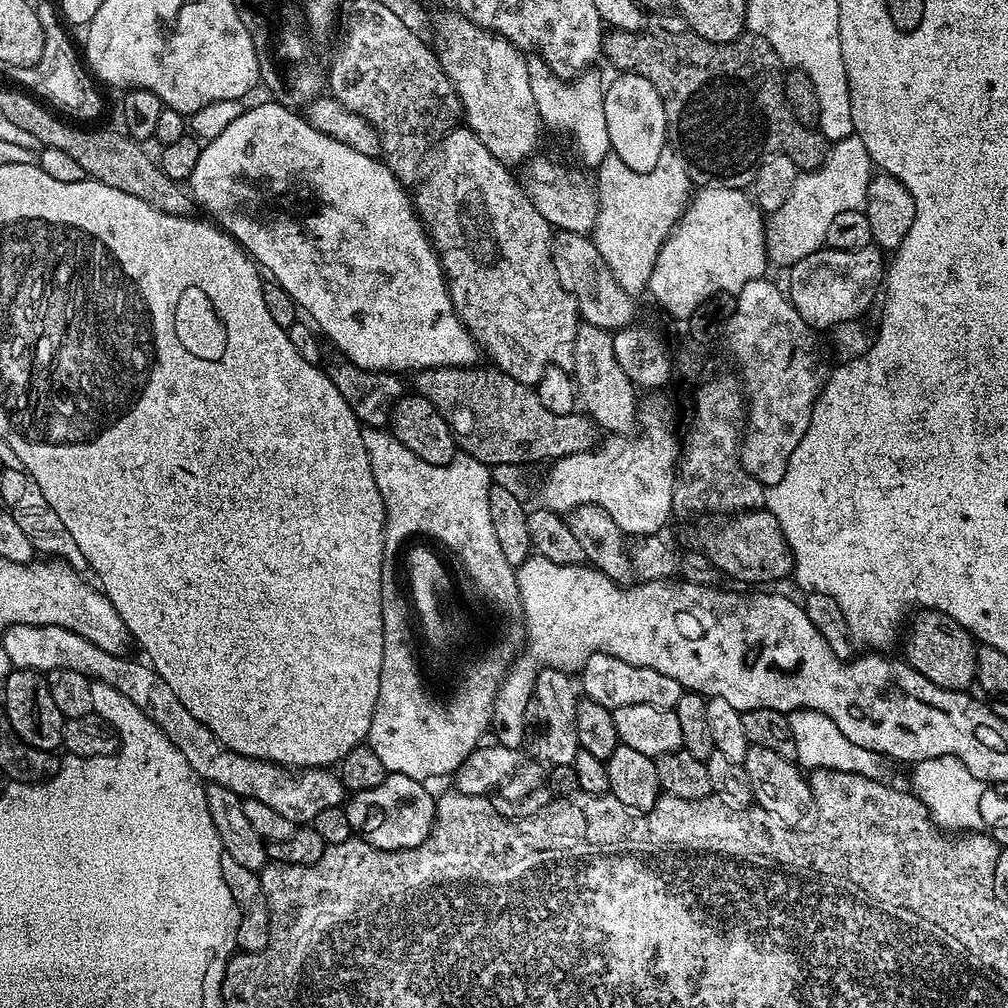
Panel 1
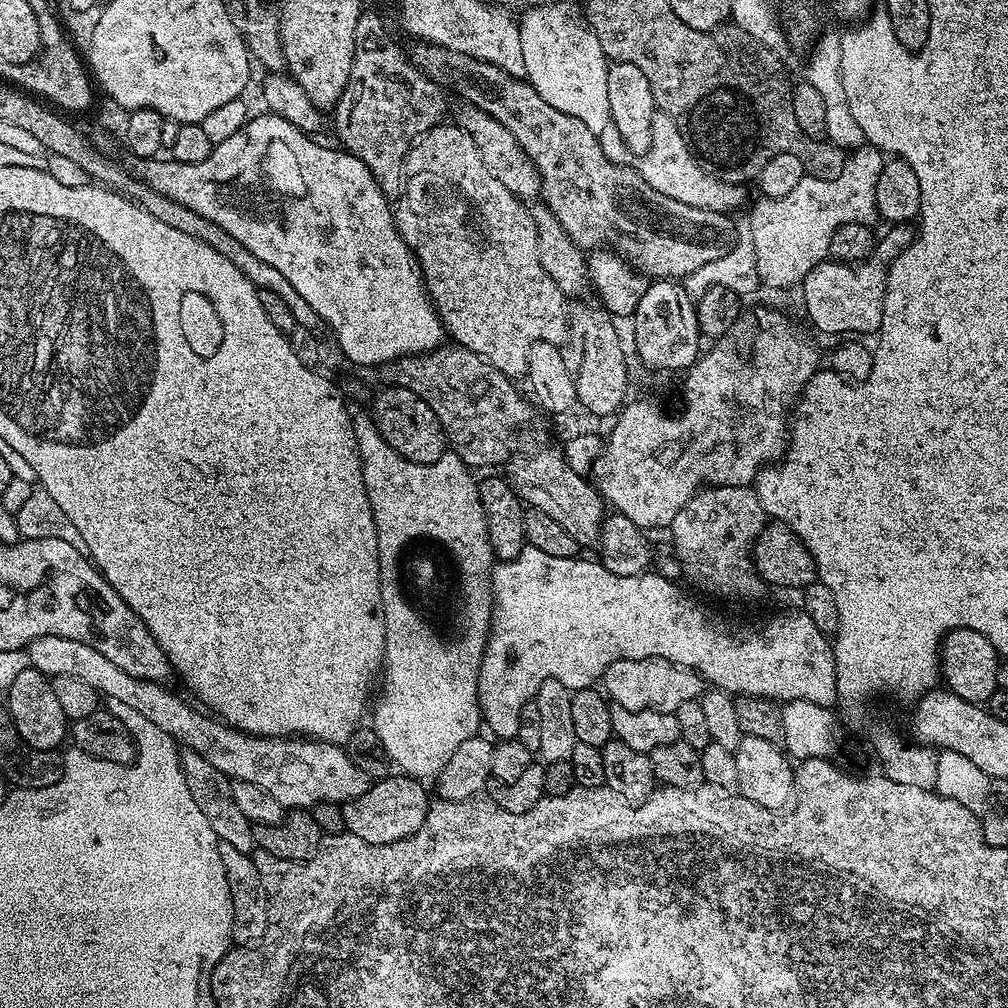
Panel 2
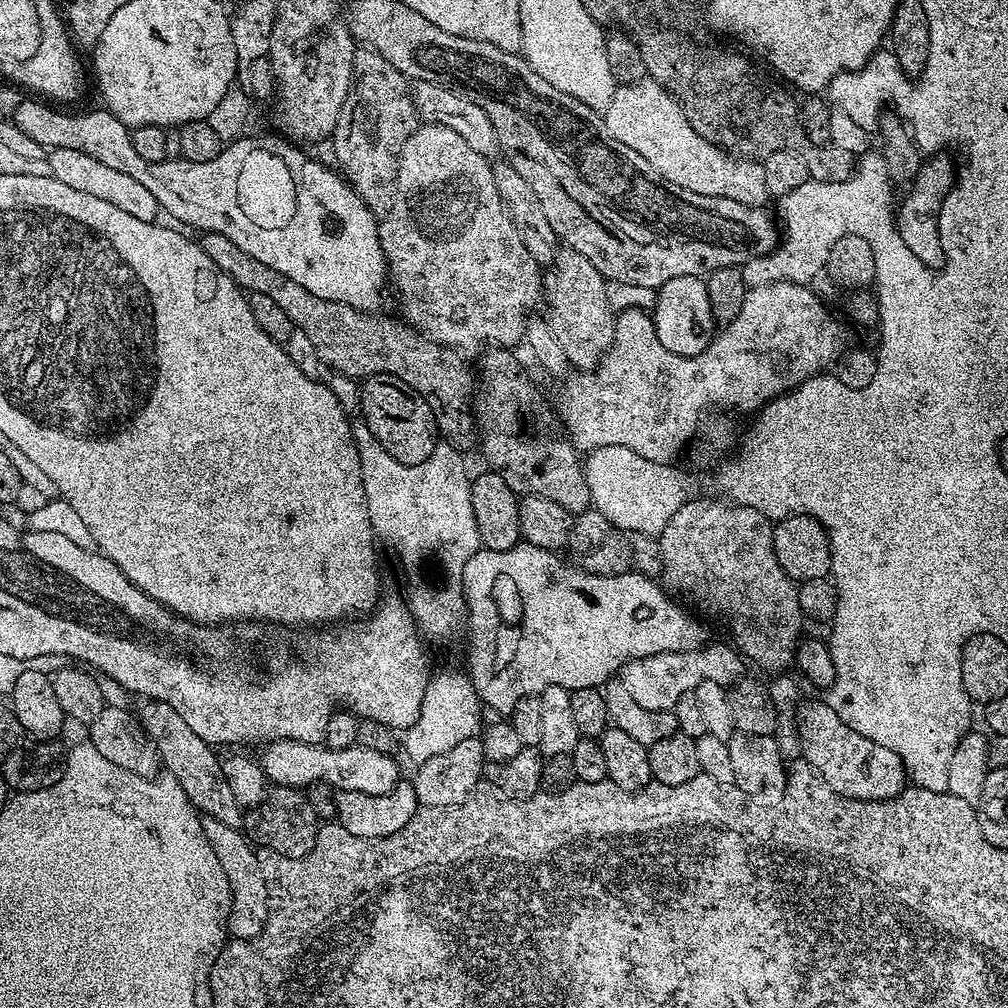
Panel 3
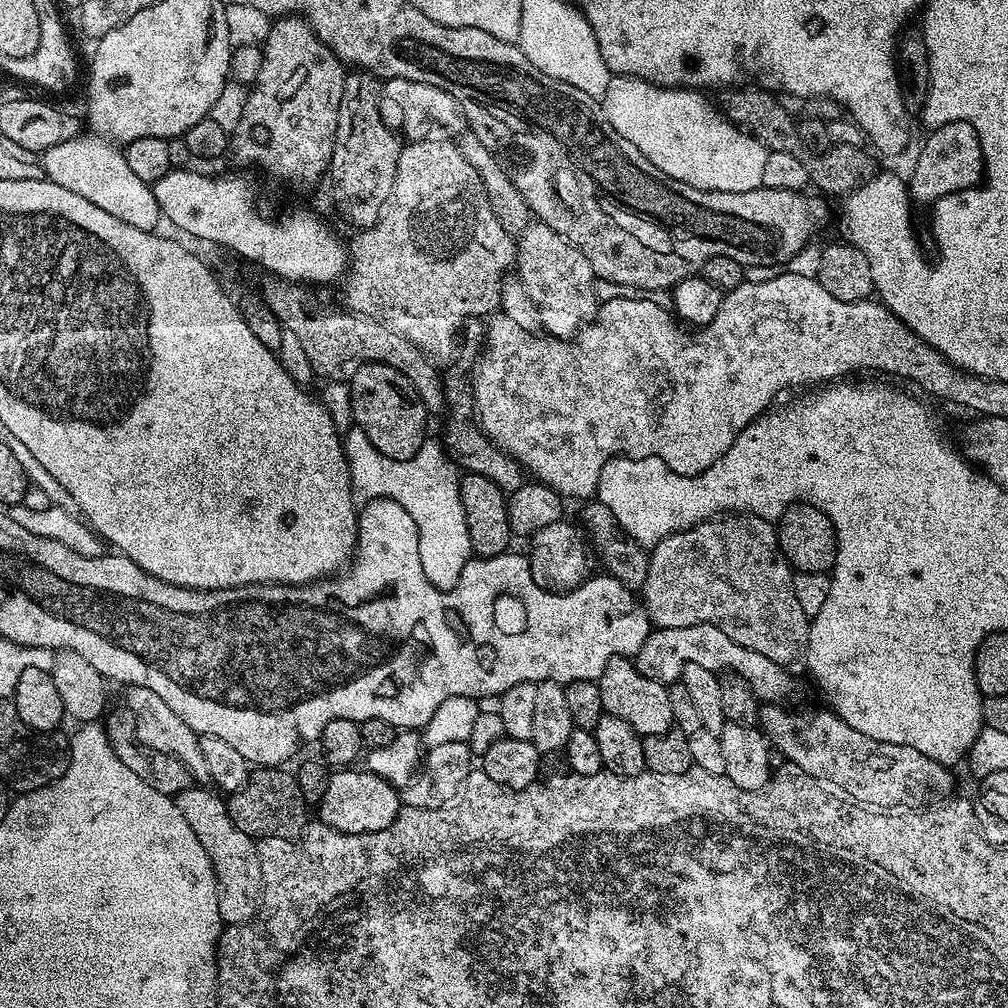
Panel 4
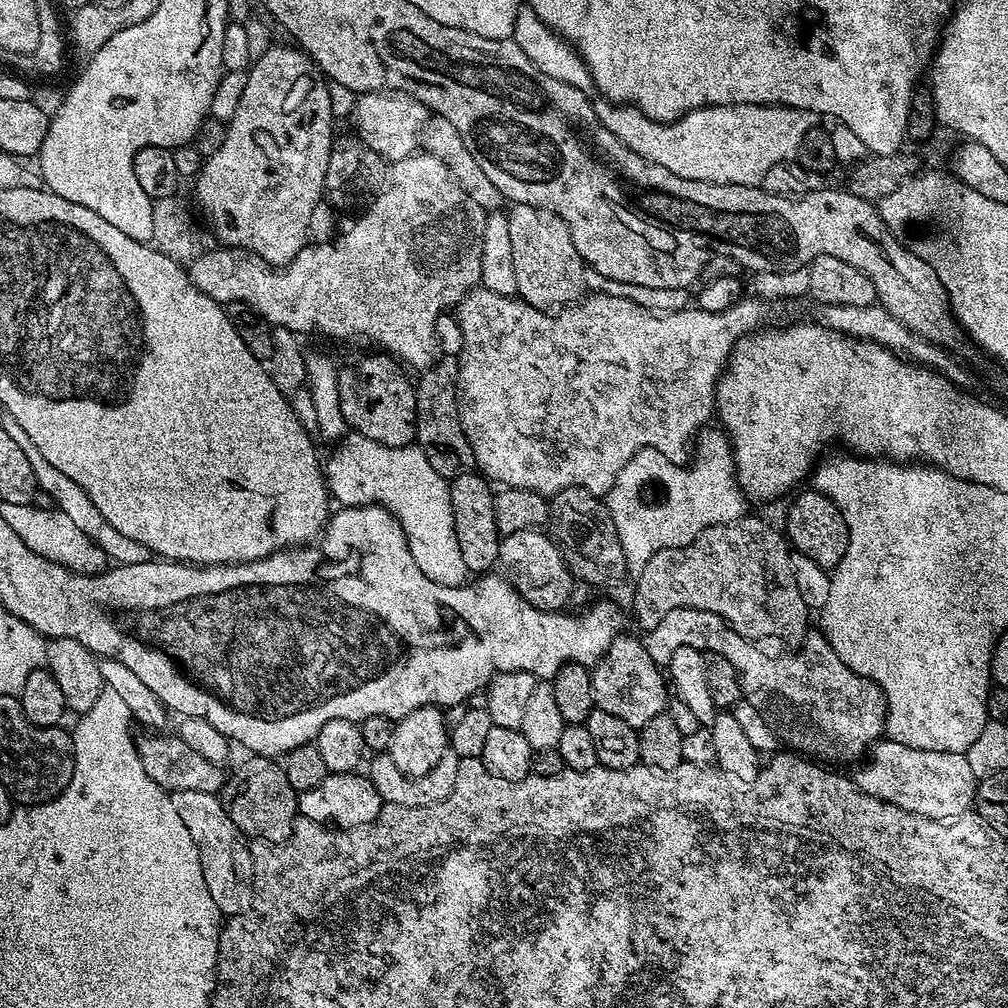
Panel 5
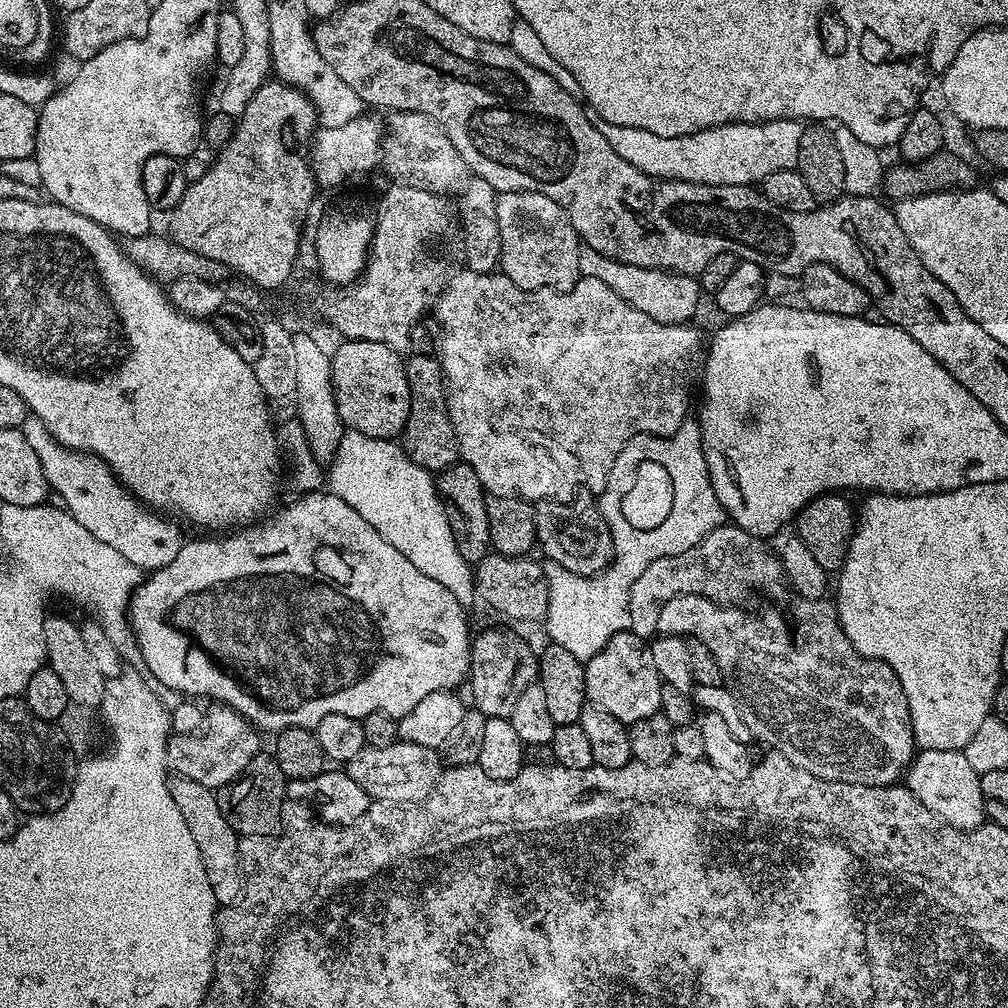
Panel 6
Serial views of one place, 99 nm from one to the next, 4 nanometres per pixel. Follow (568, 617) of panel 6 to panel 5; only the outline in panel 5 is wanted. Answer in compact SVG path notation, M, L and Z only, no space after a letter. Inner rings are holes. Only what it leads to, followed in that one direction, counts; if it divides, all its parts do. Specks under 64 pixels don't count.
M716 426L707 427L695 437L694 455L687 466L676 464L651 448L640 449L634 458L630 458L630 462L626 462L626 466L622 466L611 490L606 494L606 503L614 518L618 538L622 538L622 550L626 554L628 567L636 574L644 569L650 558L654 558L654 554L658 554L658 550L686 546L694 542L694 538L698 538L698 534L702 534L704 528L729 524L741 519L746 512L746 497L736 483L734 475L730 441Z

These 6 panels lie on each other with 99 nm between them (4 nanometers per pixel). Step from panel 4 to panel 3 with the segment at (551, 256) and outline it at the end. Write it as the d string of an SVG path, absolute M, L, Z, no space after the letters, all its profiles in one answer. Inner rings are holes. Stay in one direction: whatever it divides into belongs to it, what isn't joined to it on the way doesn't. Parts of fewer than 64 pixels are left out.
M564 250L543 273L543 278L542 300L545 305L548 303L546 319L554 330L554 338L558 338L558 346L562 346L573 369L595 369L616 336L616 316L606 300L604 275L594 266L594 262L590 262L590 258Z

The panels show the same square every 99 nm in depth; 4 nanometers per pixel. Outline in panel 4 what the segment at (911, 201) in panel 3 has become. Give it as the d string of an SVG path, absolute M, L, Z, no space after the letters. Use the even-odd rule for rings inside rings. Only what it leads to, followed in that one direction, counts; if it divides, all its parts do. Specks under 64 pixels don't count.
M950 122L933 129L923 144L911 176L908 176L909 195L915 203L935 204L952 193L977 187L984 178L984 155L981 139L968 122Z

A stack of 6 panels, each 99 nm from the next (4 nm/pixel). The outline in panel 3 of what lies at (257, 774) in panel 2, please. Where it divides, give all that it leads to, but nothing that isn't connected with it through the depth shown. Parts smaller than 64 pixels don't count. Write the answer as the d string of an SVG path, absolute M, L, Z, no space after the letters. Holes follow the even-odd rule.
M274 740L263 749L264 752L258 756L258 763L263 768L264 773L268 775L269 781L273 785L283 786L285 788L307 789L308 785L317 782L329 784L332 789L340 792L361 792L377 796L391 792L397 784L401 783L400 768L395 764L392 756L383 756L374 754L374 750L366 750L359 746L351 748L329 748L327 746L317 746L315 744L303 744L293 740Z

